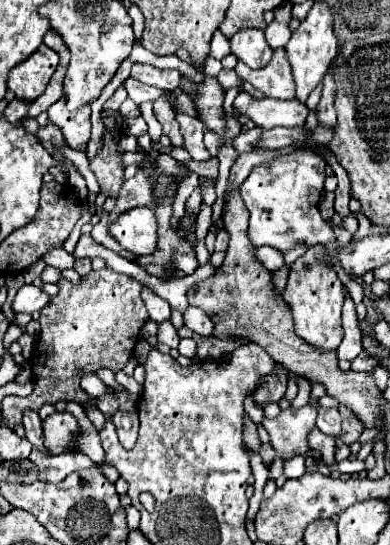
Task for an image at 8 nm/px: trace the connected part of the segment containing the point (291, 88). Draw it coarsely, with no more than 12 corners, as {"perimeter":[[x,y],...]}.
{"perimeter":[[285,50],[265,68],[237,62],[237,76],[269,98],[293,100],[295,82]]}

